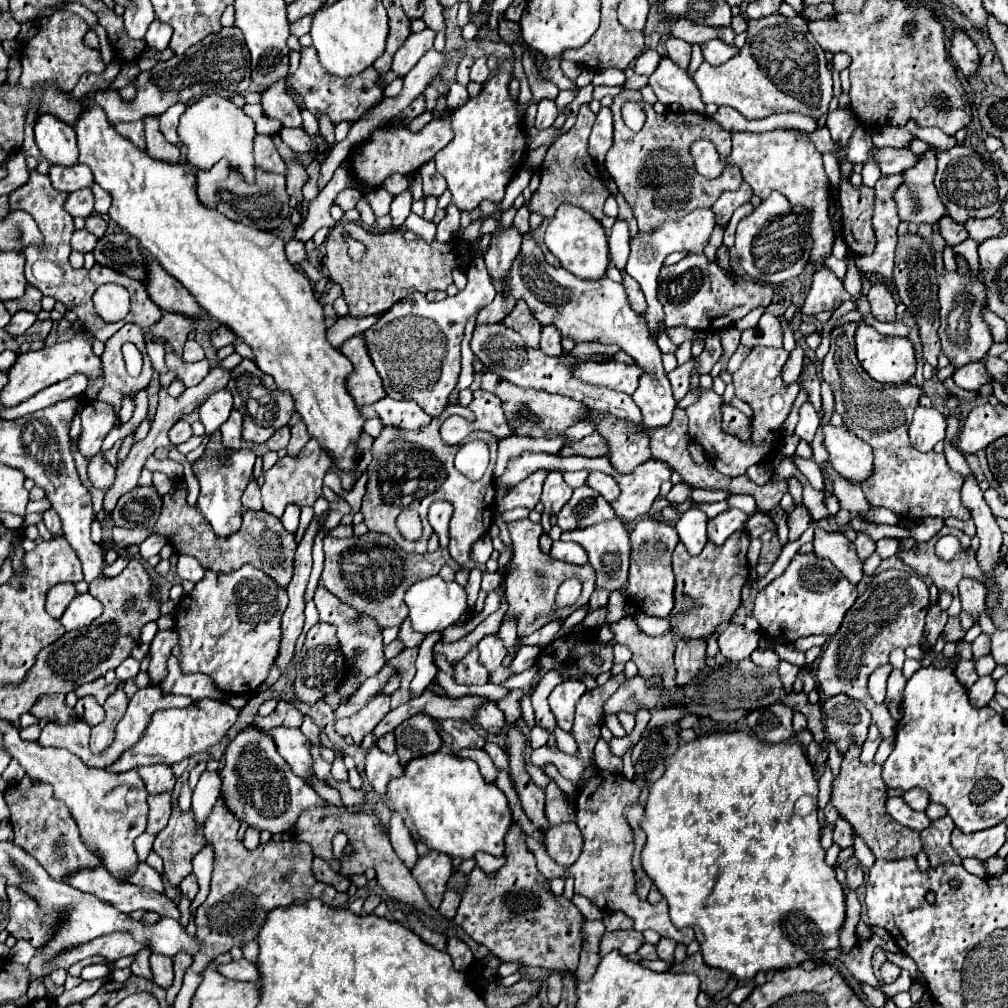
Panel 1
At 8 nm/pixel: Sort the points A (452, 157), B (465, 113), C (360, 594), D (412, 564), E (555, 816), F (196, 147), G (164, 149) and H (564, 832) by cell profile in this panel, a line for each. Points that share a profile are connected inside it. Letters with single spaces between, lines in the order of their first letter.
A B
C D
E
F
G
H

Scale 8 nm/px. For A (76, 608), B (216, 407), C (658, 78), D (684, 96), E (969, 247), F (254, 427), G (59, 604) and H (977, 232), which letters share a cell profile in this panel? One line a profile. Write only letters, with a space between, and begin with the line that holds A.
A
B
C D
E
F
G
H

